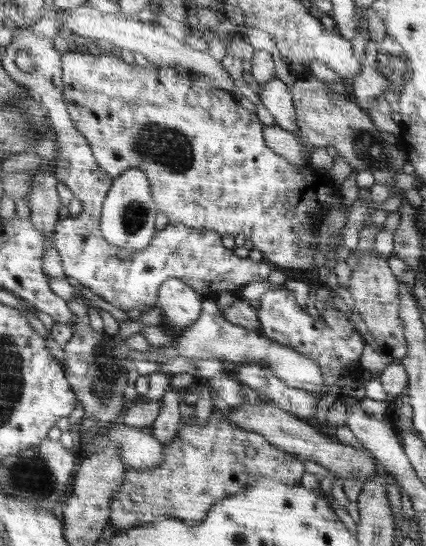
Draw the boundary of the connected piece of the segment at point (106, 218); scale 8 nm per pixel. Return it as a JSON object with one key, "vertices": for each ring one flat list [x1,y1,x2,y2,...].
{"vertices":[[137,168,125,170,114,178,110,192,102,206,101,231,103,236,116,247,136,253,147,249,155,236,155,216,158,210,152,199,151,185,145,174]]}

